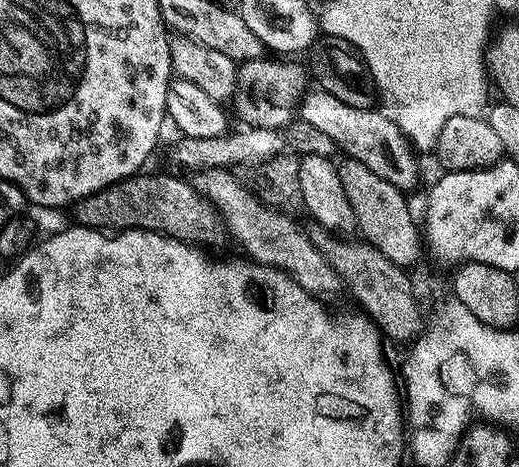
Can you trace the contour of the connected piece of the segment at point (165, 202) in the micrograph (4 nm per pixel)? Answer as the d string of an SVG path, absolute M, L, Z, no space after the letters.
M137 173L128 179L117 183L111 183L98 193L90 197L80 199L74 204L76 211L75 222L82 227L91 227L93 231L115 233L117 231L153 231L159 235L165 235L171 239L177 239L179 243L189 243L197 249L209 249L216 247L223 239L226 239L226 228L220 217L220 212L204 194L203 190L191 187L184 179L176 175L144 175Z

